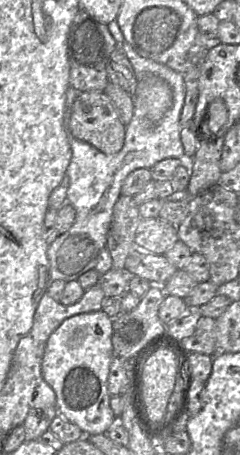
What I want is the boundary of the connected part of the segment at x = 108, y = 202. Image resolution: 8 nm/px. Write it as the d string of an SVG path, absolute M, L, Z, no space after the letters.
M116 20L108 23L107 27L132 65L136 79L139 80L147 74L164 79L171 87L173 102L171 108L155 127L150 127L150 123L142 116L133 115L125 129L125 141L122 149L117 154L106 155L92 145L76 139L71 134L69 122L72 105L81 91L71 86L68 87L69 92L64 111L64 130L71 146L72 157L66 173L68 180L66 203L73 206L76 217L71 228L58 235L48 247L50 281L77 281L82 274L95 269L98 255L107 245L113 207L121 196L124 180L131 172L141 168L152 169L155 164L167 158L185 160L184 148L180 139L181 125L179 121L185 97L183 74L166 65L139 56L125 41Z

